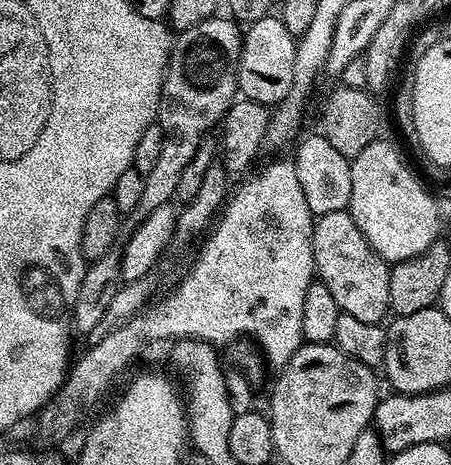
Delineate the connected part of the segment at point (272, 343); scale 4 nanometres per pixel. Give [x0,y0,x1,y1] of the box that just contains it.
[36,161,315,448]

